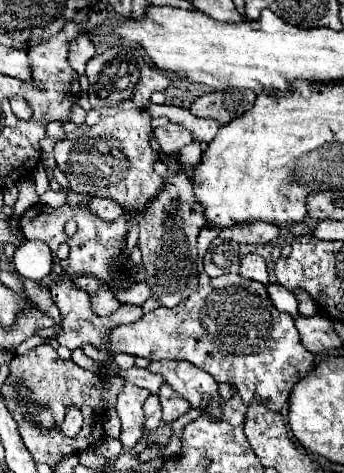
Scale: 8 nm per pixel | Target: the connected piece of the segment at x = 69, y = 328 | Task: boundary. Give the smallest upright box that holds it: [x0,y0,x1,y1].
[50,274,144,350]

